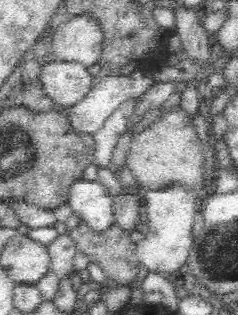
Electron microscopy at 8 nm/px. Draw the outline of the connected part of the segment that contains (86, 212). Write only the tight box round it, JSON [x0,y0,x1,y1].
[68,180,115,232]

